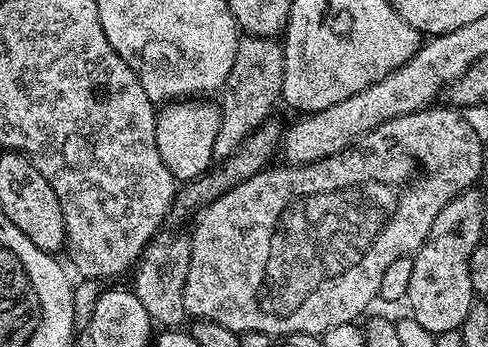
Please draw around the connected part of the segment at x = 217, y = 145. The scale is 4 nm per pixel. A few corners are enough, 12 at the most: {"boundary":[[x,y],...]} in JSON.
{"boundary":[[240,36],[218,96],[224,160],[282,97],[284,45]]}

